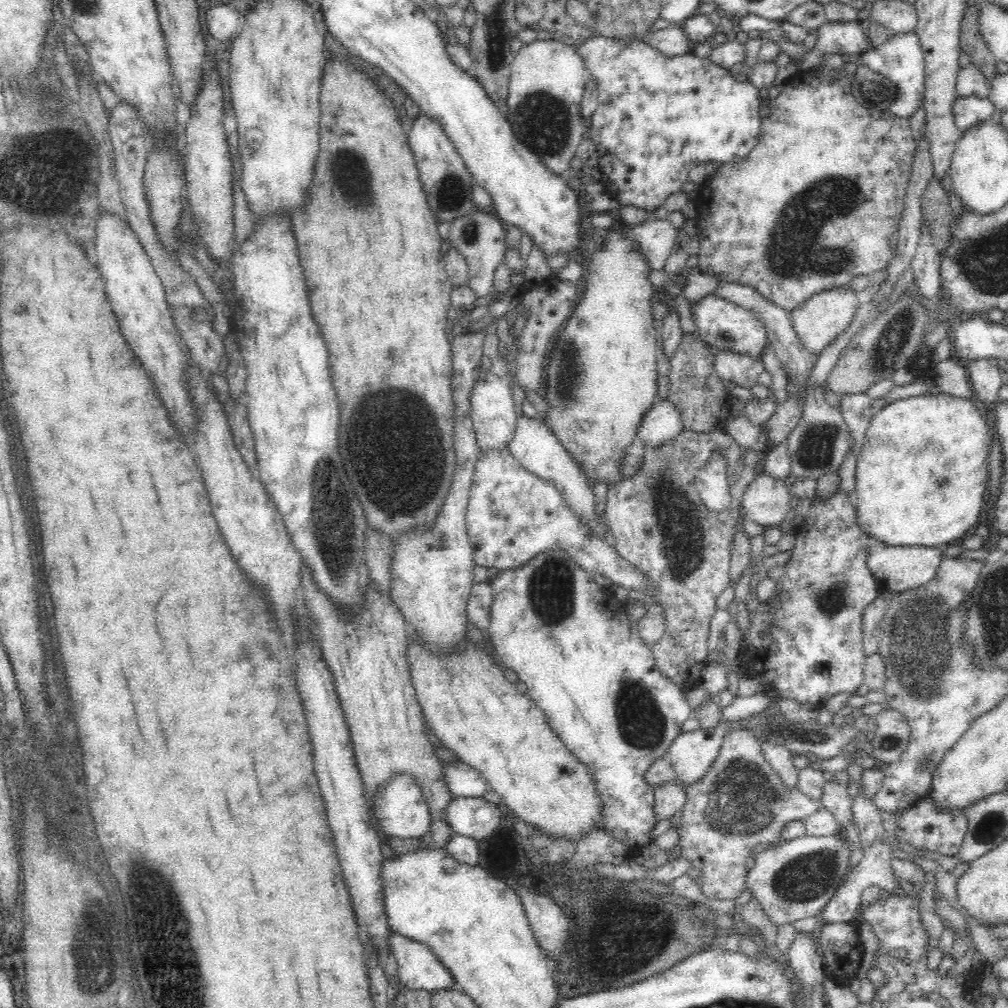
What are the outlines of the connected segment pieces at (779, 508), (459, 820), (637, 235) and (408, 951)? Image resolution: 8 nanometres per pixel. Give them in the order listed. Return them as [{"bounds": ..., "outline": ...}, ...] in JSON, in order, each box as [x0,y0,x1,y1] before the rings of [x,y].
[{"bounds":[741,474,790,527],"outline":[[[758,474],[743,493],[741,515],[762,527],[779,526],[789,513],[790,498],[786,482]]]},{"bounds":[448,797,502,841],"outline":[[[453,797],[448,805],[448,824],[452,826],[456,834],[478,841],[490,836],[498,828],[500,818],[502,818],[500,812],[499,805],[488,802],[484,797]]]},{"bounds":[628,219,677,271],"outline":[[[648,219],[628,228],[628,233],[637,243],[637,249],[646,257],[652,271],[665,268],[676,244],[677,231],[667,219]]]},{"bounds":[390,933,454,994],"outline":[[[392,933],[390,950],[392,950],[392,958],[396,959],[396,963],[398,963],[398,978],[400,978],[402,984],[405,984],[406,988],[426,990],[430,994],[434,991],[453,988],[454,979],[452,975],[423,943]]]}]

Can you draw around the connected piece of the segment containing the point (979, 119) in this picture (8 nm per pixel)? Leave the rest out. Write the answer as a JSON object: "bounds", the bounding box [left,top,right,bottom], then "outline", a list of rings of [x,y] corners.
{"bounds":[952,97,996,132],"outline":[[[956,97],[952,104],[952,115],[956,127],[964,132],[975,125],[996,119],[990,99],[976,97]]]}

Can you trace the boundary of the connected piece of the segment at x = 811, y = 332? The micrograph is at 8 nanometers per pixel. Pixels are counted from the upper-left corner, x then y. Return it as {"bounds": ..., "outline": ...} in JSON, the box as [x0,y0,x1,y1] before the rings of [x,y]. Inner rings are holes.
{"bounds":[788,286,860,355],"outline":[[[848,286],[834,287],[816,292],[808,300],[804,300],[796,308],[792,308],[788,312],[788,317],[790,317],[792,328],[796,331],[796,336],[800,339],[802,346],[818,355],[840,332],[844,332],[844,328],[850,324],[854,318],[854,312],[860,304],[854,289]]]}

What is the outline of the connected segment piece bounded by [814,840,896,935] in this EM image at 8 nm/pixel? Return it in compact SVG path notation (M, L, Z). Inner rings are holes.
M877 840L867 848L862 859L854 867L850 867L848 874L844 876L844 882L836 888L836 894L828 901L828 904L824 906L820 914L817 917L817 929L814 932L815 935L820 932L819 928L824 925L832 923L849 922L855 918L855 909L860 905L860 898L862 892L869 886L880 887L885 895L893 894L894 888L896 888L896 881L894 878L894 871L892 871L892 858L890 857L889 844Z

